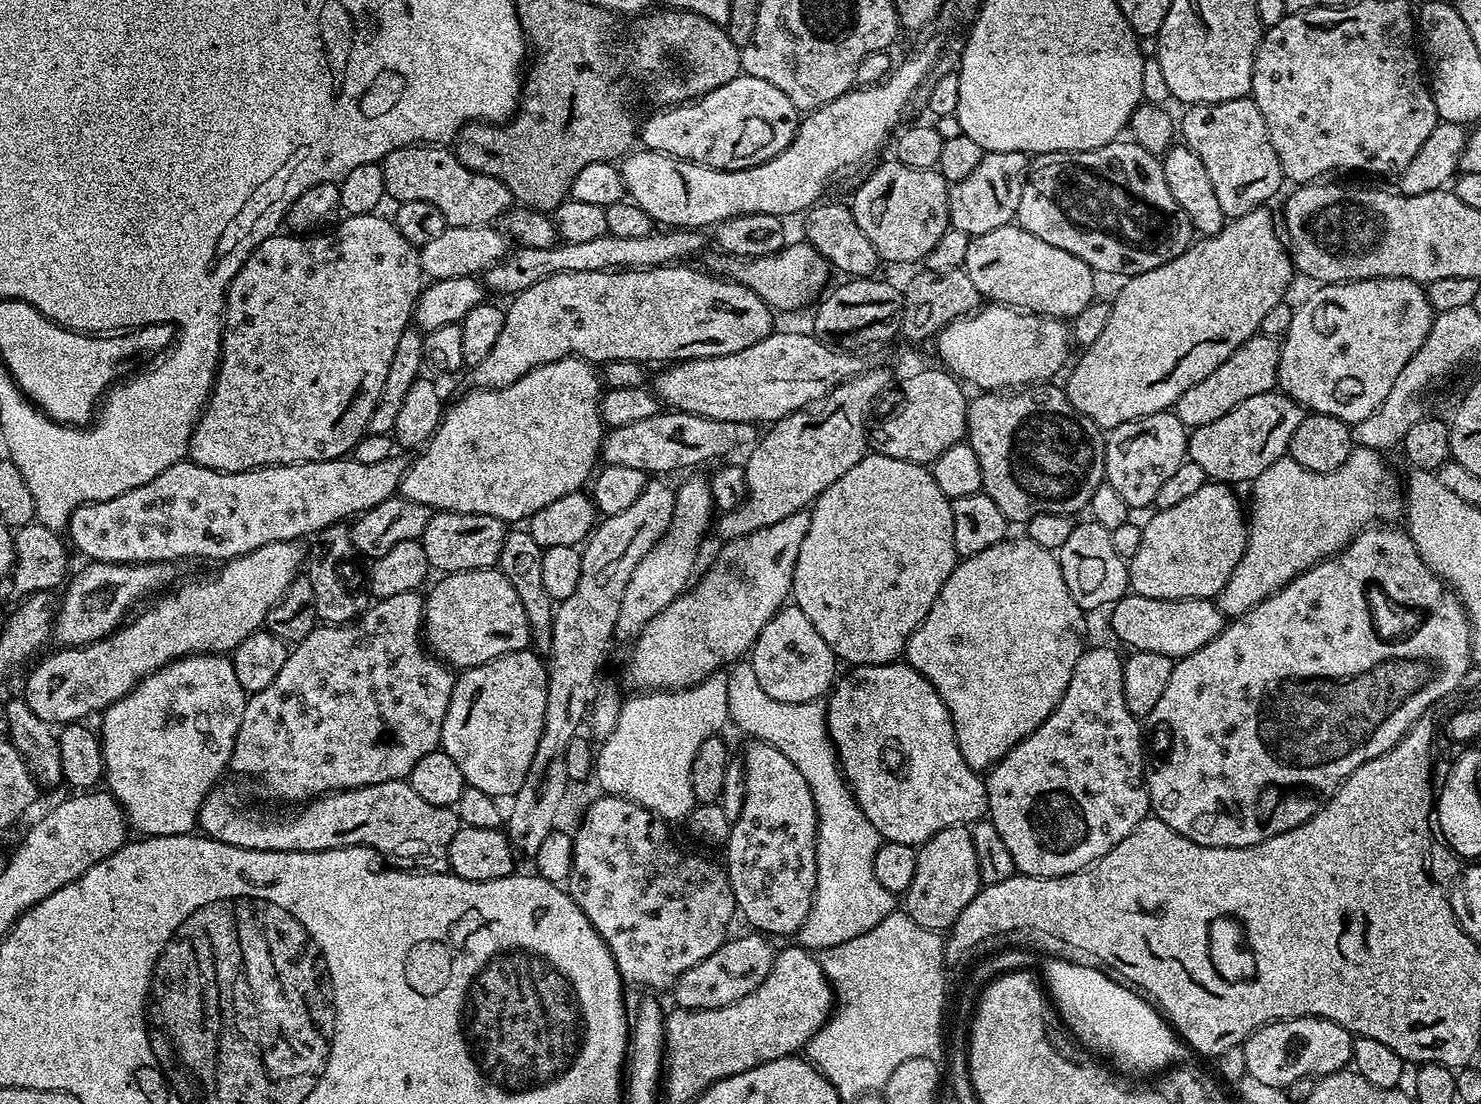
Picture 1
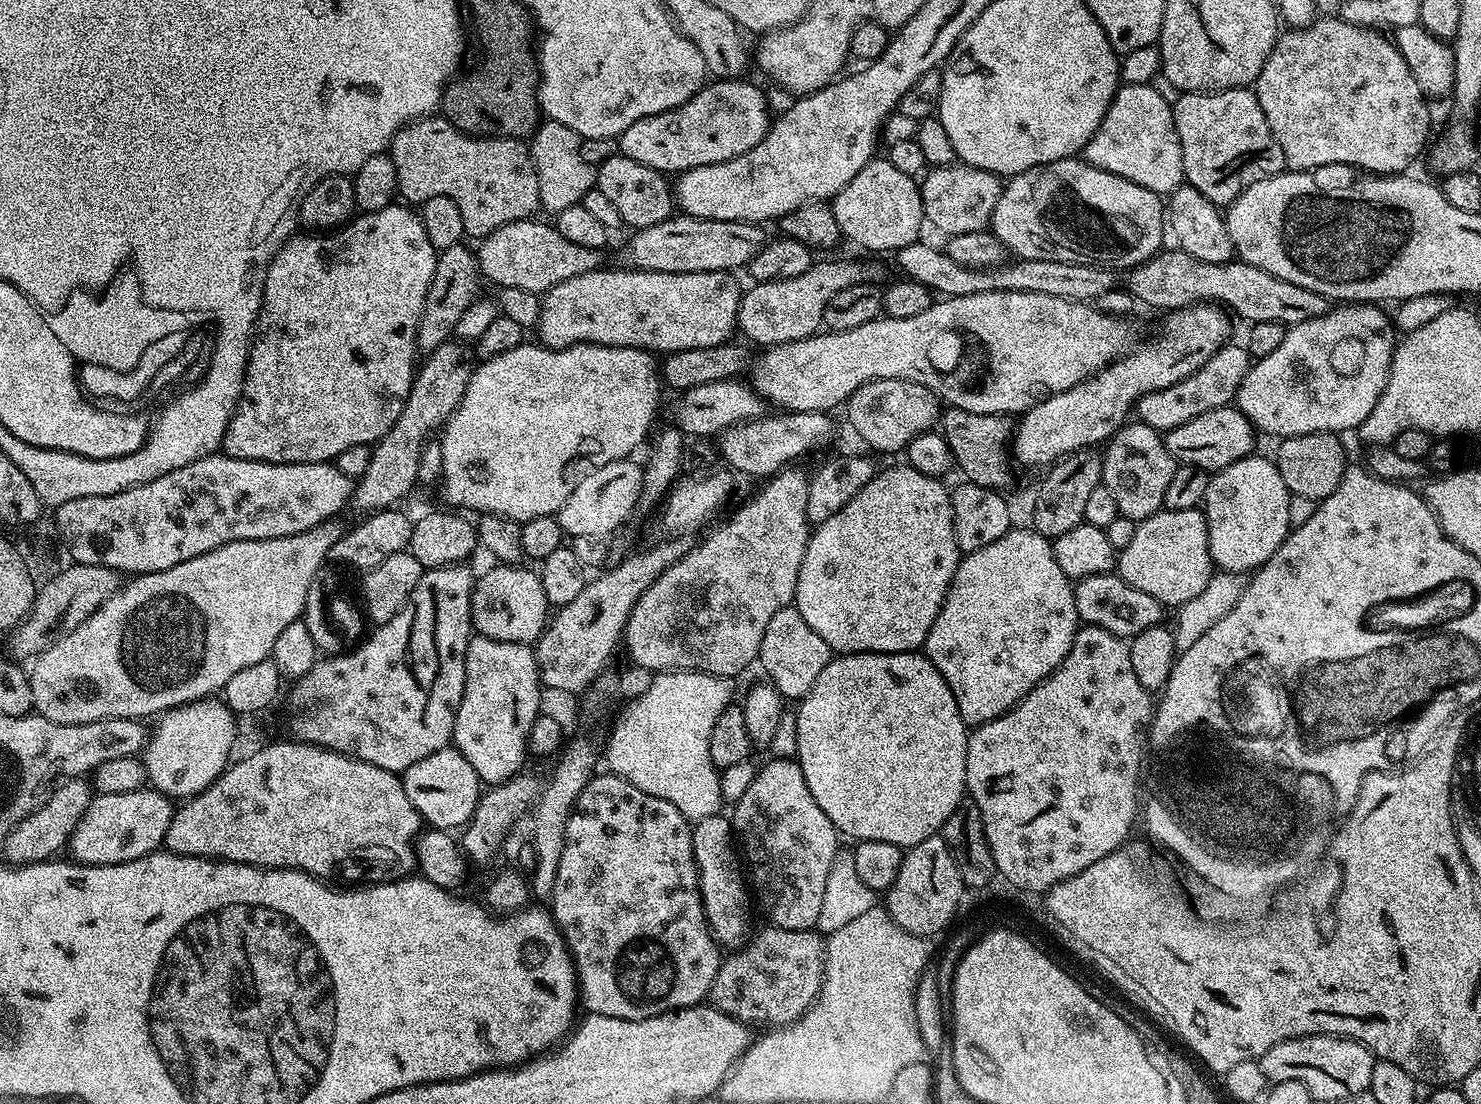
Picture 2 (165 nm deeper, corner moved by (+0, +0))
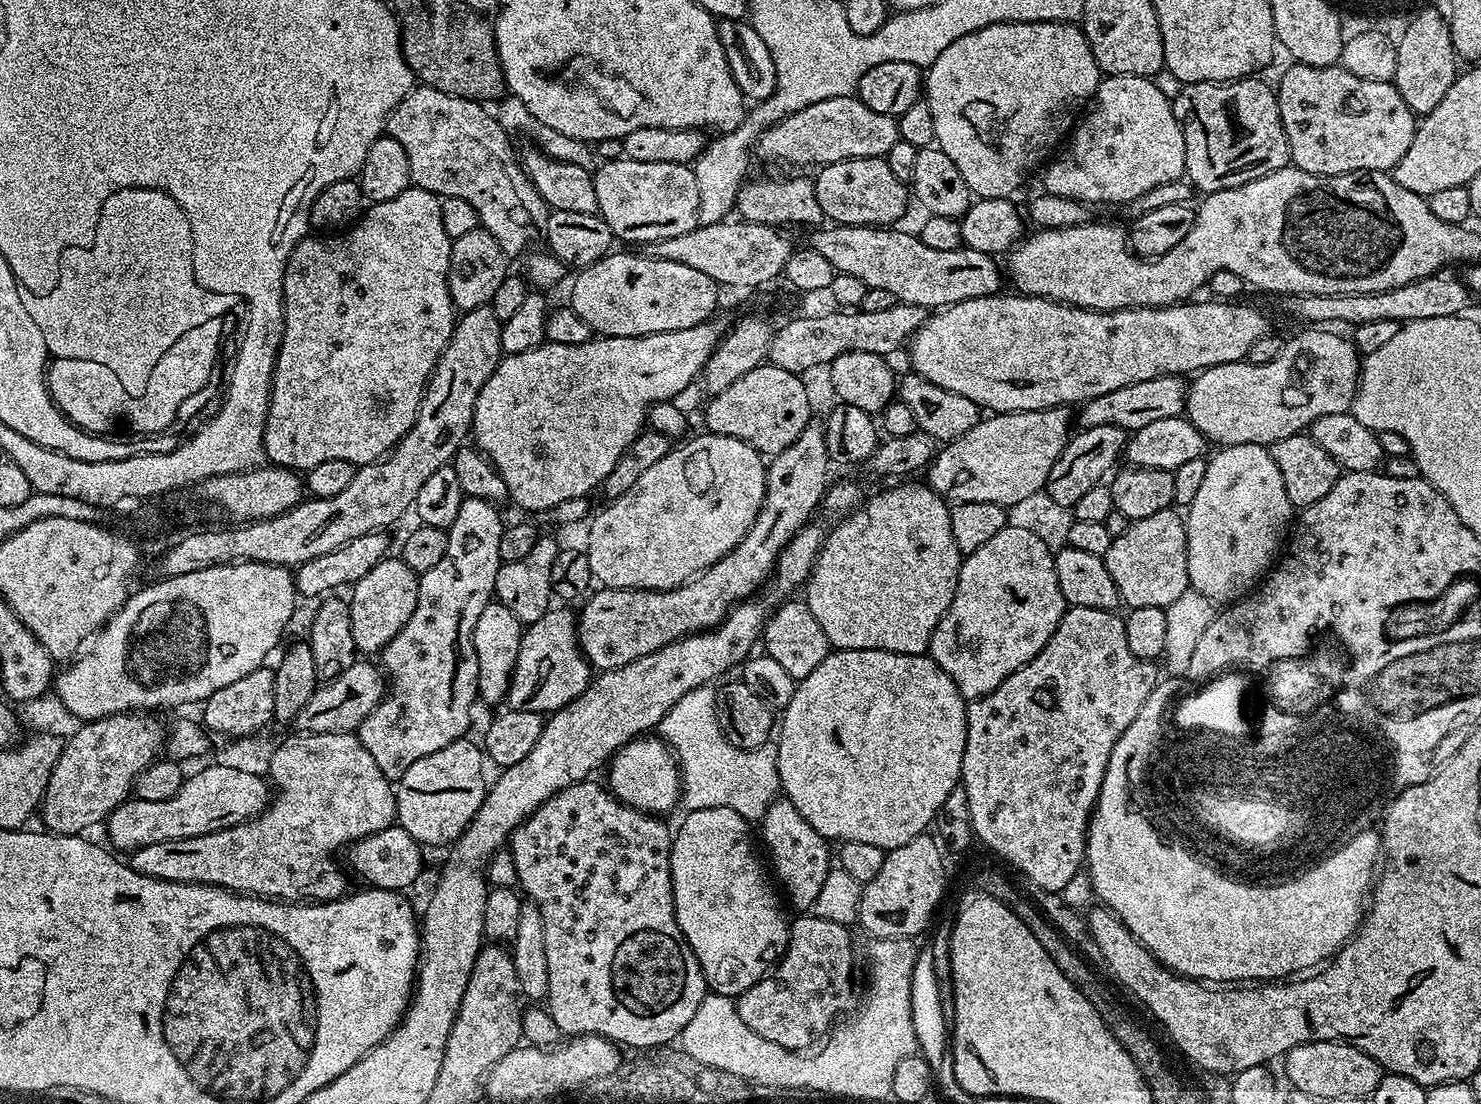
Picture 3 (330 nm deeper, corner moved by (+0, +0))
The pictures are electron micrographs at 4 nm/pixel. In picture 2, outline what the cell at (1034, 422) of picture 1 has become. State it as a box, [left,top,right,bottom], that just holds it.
[938,406,1014,490]

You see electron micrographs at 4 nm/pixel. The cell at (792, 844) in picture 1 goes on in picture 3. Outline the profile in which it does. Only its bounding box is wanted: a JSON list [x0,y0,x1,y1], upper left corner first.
[758,798,834,910]

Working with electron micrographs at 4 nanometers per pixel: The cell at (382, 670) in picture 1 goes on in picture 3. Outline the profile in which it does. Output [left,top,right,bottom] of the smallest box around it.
[358,497,505,781]

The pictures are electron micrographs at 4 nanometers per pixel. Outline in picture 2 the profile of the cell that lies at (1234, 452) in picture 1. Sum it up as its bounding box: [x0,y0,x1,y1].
[1163,406,1257,474]

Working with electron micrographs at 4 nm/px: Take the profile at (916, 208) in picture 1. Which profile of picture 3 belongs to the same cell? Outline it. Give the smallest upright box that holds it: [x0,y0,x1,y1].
[814,158,910,228]

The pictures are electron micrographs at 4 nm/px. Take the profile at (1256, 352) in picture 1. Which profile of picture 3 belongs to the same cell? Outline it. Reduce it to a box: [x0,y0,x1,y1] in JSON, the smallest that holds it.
[1078,376,1188,433]

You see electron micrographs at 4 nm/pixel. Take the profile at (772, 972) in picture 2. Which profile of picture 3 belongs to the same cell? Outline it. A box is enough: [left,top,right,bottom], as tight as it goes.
[736,914,856,1053]

